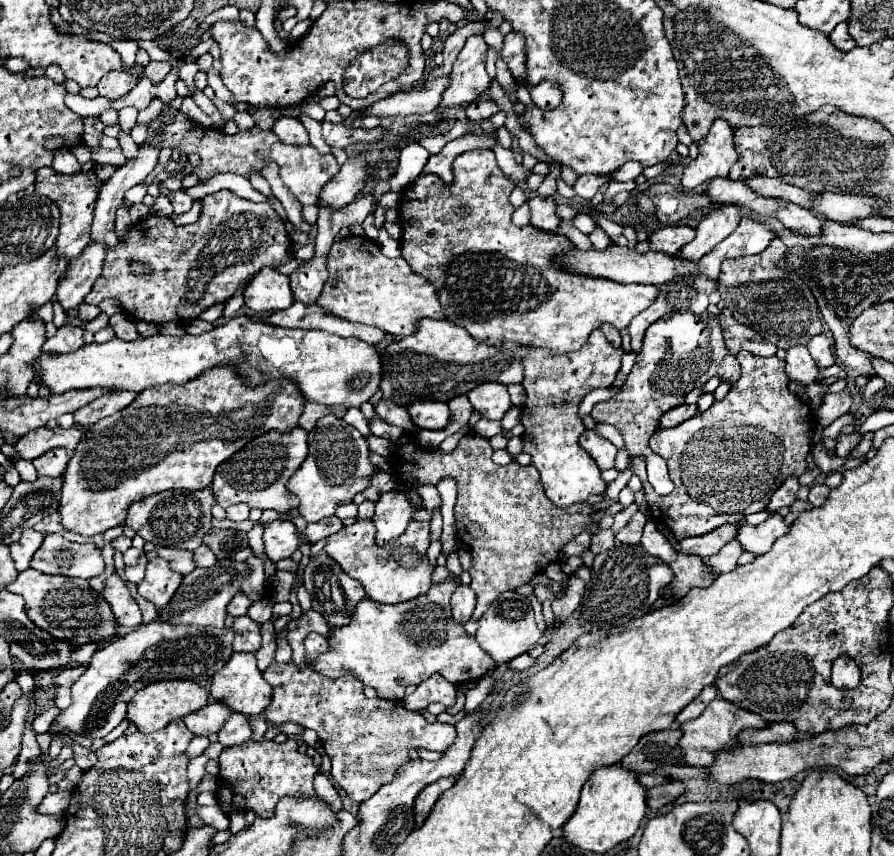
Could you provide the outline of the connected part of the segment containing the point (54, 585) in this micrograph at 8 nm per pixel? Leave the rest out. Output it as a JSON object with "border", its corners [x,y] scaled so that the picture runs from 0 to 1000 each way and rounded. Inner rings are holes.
{"border":[[[37,664],[21,668],[19,678],[8,685],[10,692],[23,694],[28,699],[30,720],[48,736],[59,741],[62,745],[79,748],[84,755],[93,755],[97,750],[115,750],[131,738],[131,729],[126,715],[117,699],[106,692],[97,678],[77,675],[77,673],[55,673],[41,668]]]}

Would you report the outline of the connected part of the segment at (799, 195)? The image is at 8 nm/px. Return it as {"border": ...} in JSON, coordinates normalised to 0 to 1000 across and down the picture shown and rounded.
{"border":[[[840,206],[838,210],[833,210],[836,217],[840,217],[845,224],[849,227],[865,227],[865,229],[874,229],[874,231],[880,231],[894,241],[898,241],[905,229],[905,224],[900,222],[894,222],[889,217],[883,217],[878,213],[871,213],[871,210],[865,210],[865,208],[853,208],[853,206]]]}

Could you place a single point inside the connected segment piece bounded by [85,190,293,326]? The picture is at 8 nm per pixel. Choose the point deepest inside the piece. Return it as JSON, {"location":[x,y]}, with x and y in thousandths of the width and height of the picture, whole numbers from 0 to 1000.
{"location":[217,312]}

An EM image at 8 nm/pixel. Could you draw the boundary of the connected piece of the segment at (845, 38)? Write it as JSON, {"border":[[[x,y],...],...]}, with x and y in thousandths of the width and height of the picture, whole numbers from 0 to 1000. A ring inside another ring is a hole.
{"border":[[[945,26],[936,28],[934,35],[927,40],[927,44],[930,44],[932,54],[938,56],[941,61],[950,61],[950,58],[956,54],[956,47],[950,42],[950,37],[947,37],[947,28],[945,28]]]}

